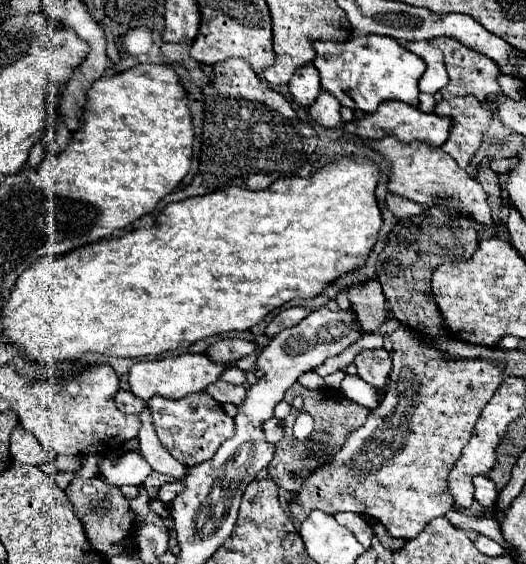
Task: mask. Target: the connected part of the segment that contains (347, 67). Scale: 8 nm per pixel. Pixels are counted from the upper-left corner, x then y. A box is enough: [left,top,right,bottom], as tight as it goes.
[313,35,425,113]

